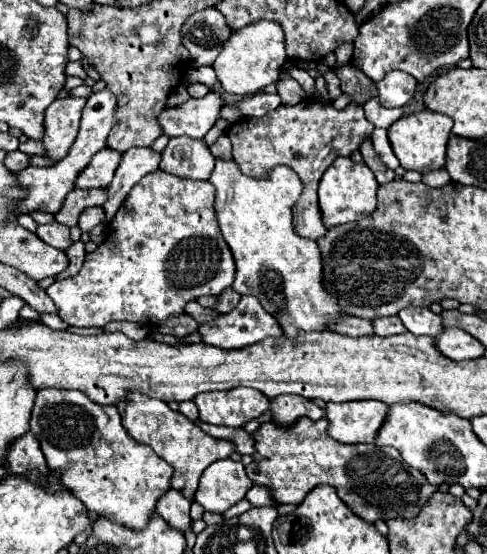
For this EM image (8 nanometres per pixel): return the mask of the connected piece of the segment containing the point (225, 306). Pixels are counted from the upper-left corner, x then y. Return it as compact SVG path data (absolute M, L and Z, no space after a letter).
M226 289L222 295L220 295L220 303L214 307L218 313L230 313L236 305L238 305L238 301L240 301L240 295L236 295L236 293L232 293L232 289Z

